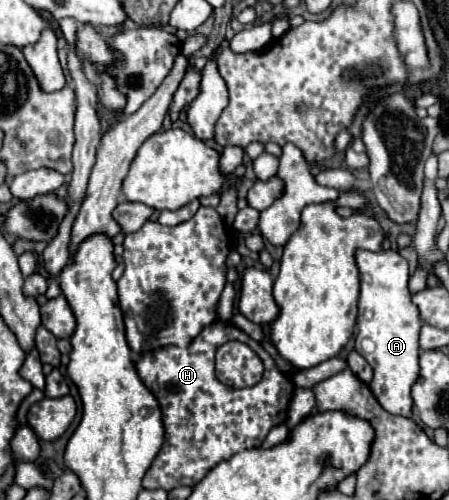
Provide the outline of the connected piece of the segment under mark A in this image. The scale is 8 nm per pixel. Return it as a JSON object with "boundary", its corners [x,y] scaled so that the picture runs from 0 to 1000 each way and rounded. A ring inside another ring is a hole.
{"boundary":[[[793,500],[793,528],[802,540],[793,704],[833,736],[824,780],[851,816],[909,836],[922,812],[913,776],[931,752],[931,668],[940,652],[909,584],[909,524],[886,500]]]}

